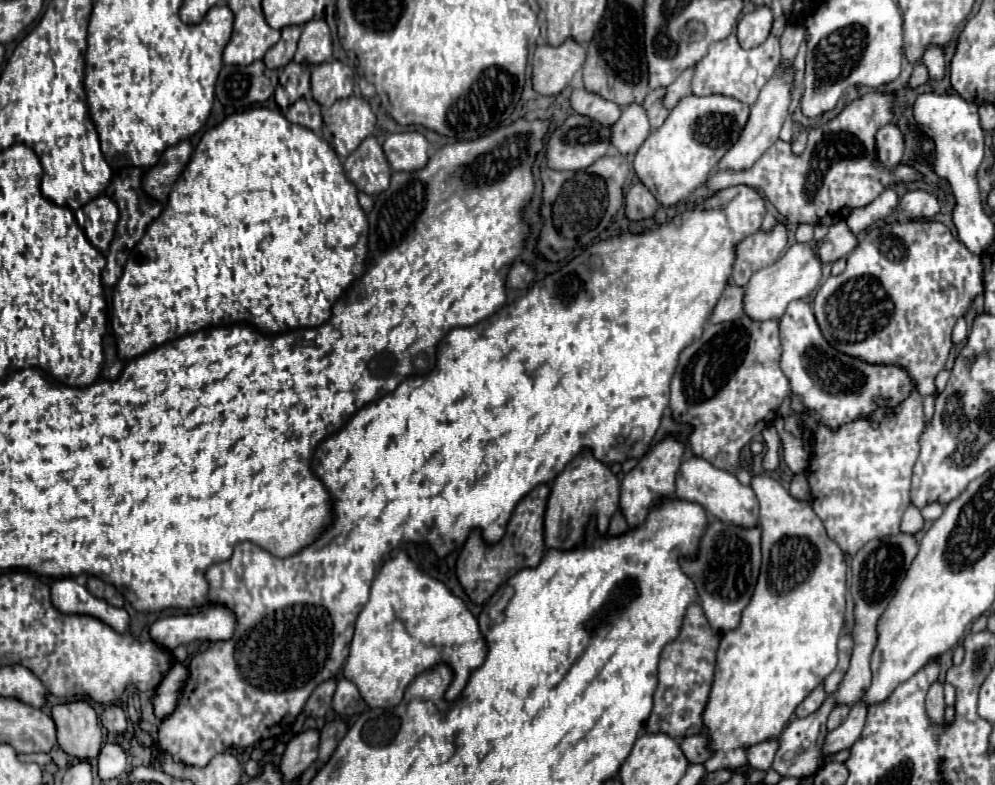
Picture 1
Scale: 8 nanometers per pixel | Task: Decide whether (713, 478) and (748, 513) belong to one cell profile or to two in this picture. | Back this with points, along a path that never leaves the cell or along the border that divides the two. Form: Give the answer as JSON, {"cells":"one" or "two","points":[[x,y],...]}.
{"cells":"one","points":[[744,513]]}

